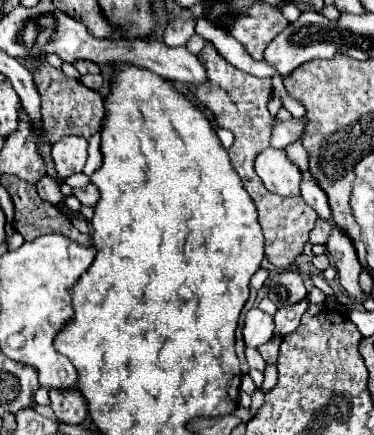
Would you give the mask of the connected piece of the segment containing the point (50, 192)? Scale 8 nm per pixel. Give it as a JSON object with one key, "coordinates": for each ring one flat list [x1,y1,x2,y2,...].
{"coordinates":[[50,176,40,178,38,184,36,184,36,190,38,190,38,194,40,194,42,200,48,200,52,204,60,204,64,200,64,196,60,192,60,186]]}

